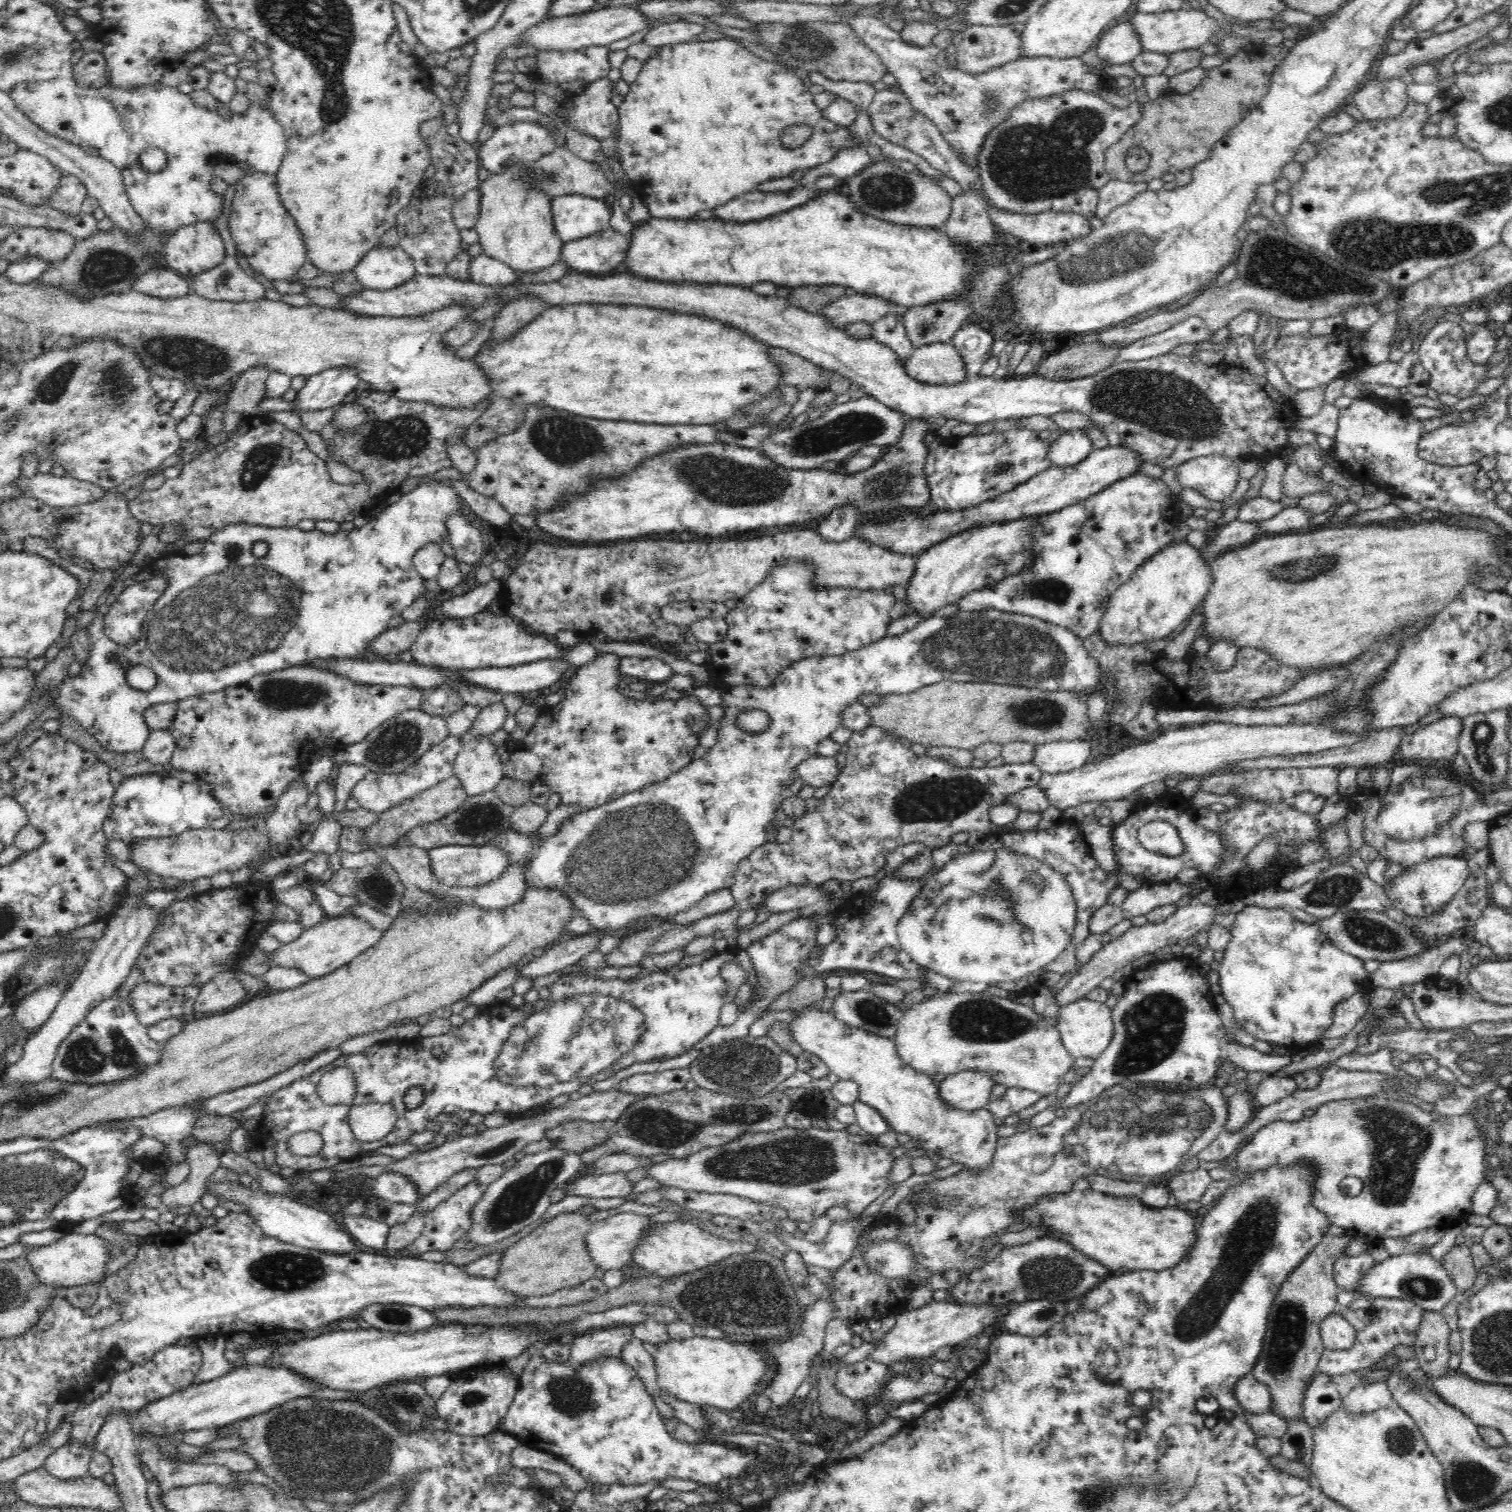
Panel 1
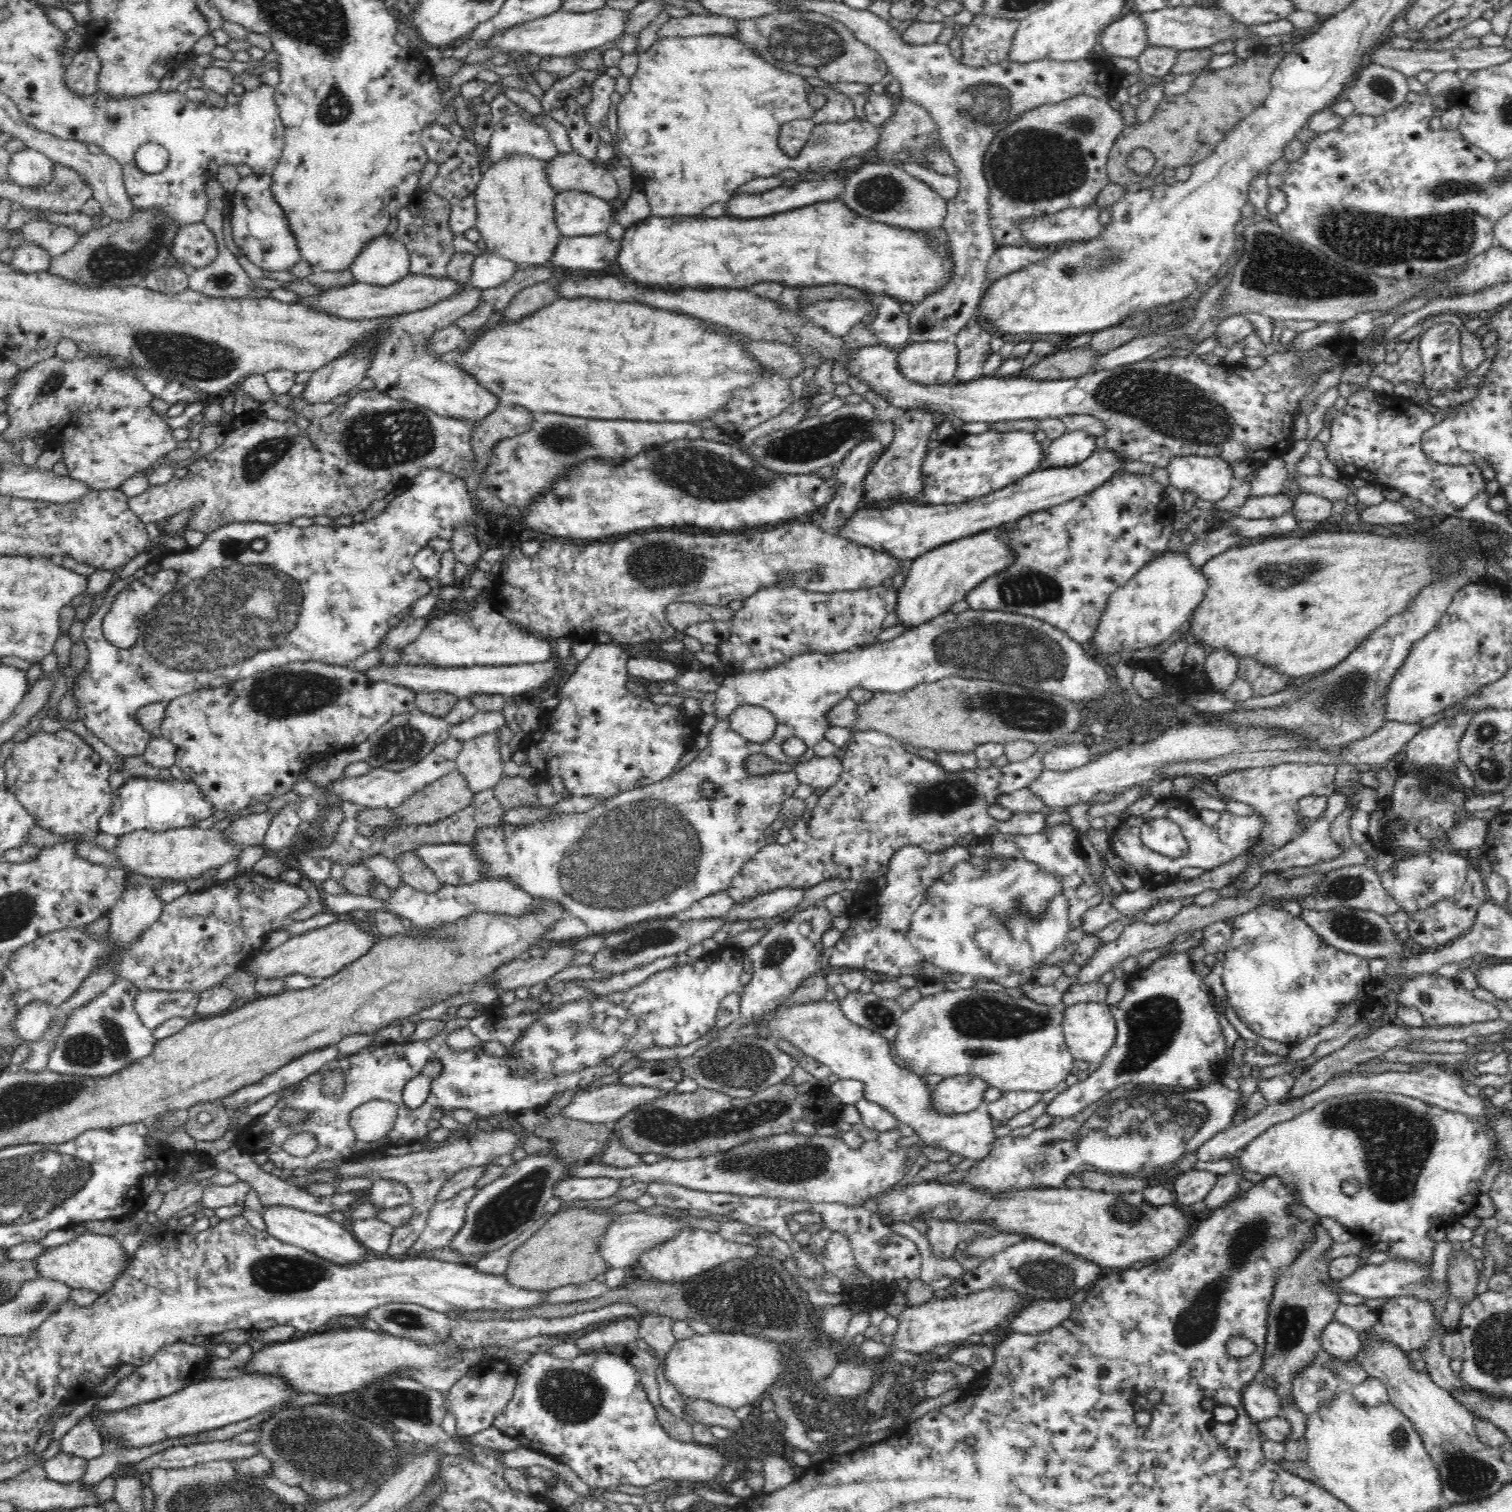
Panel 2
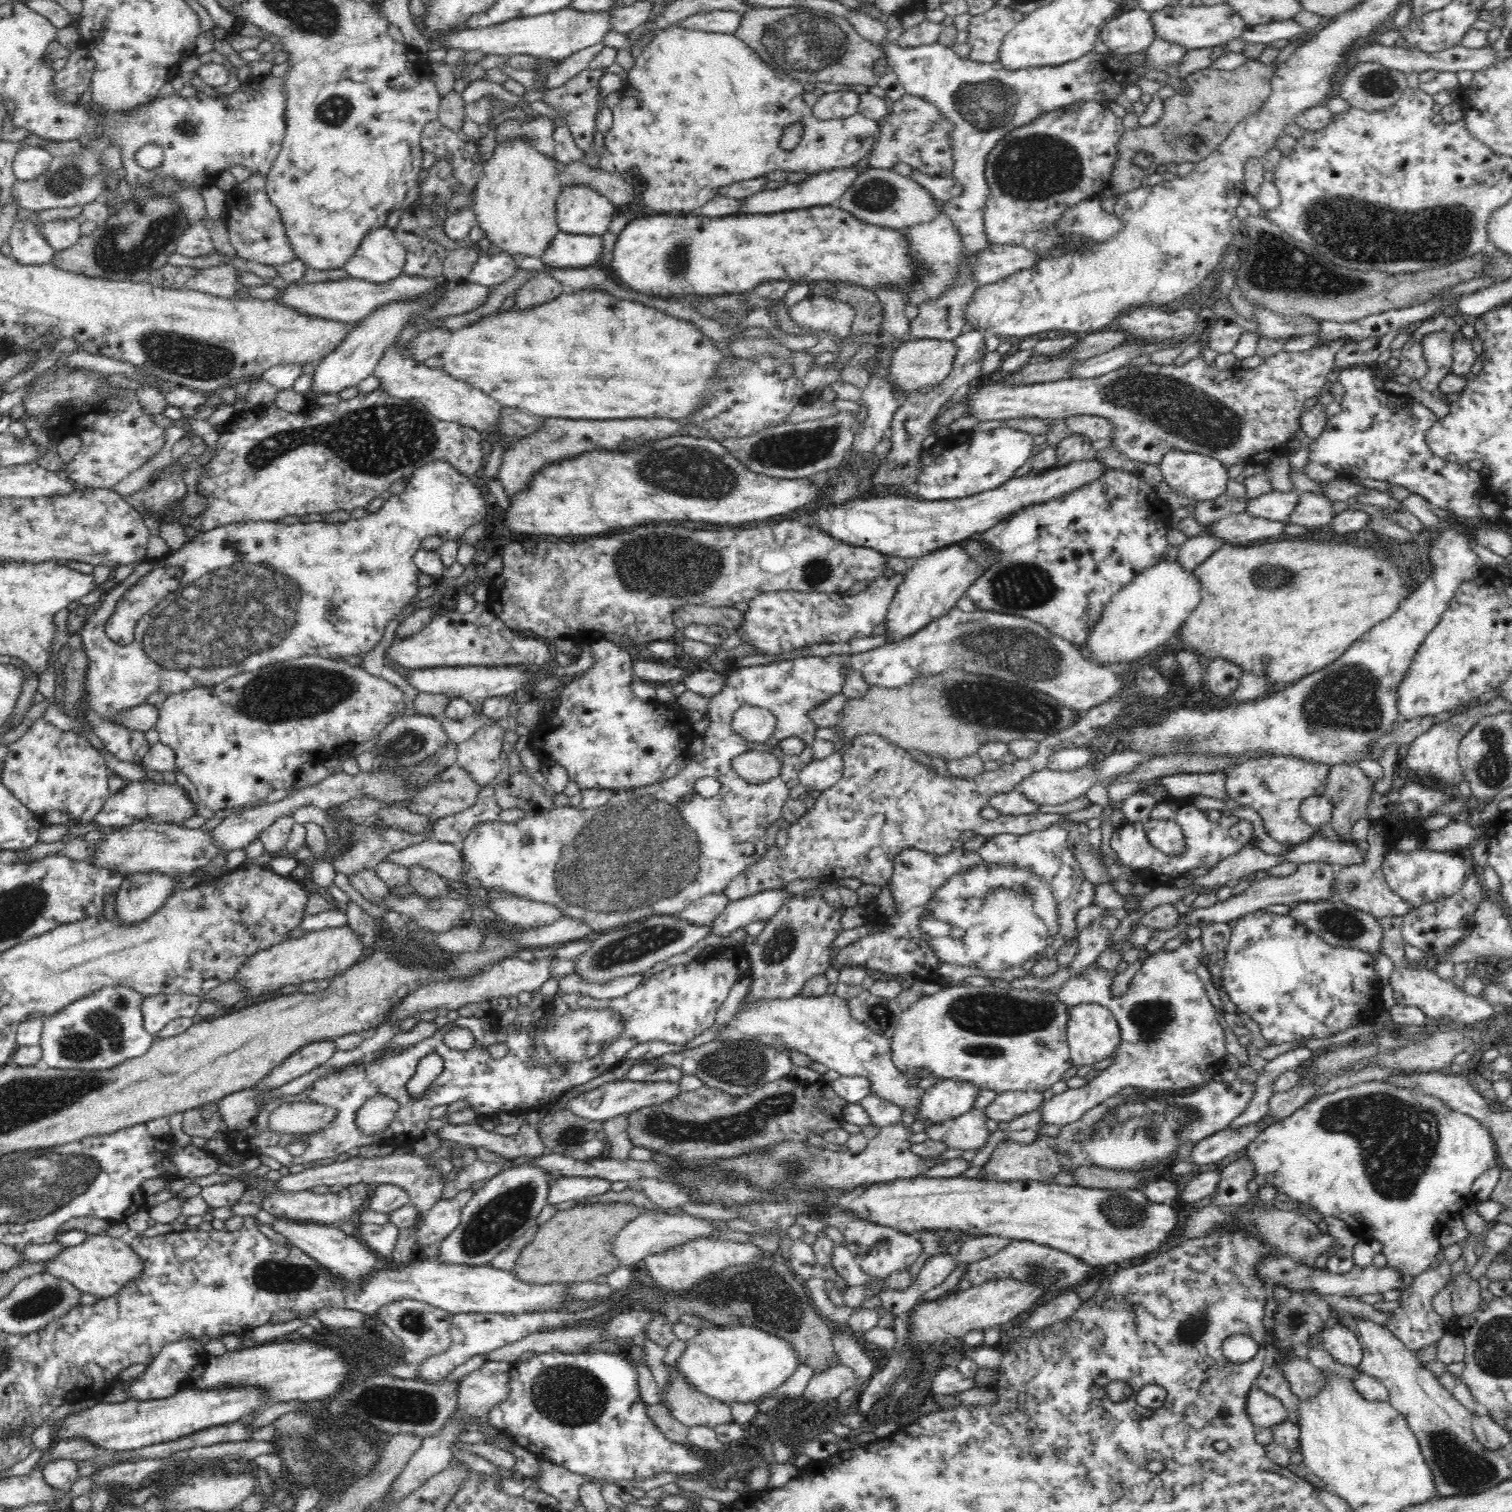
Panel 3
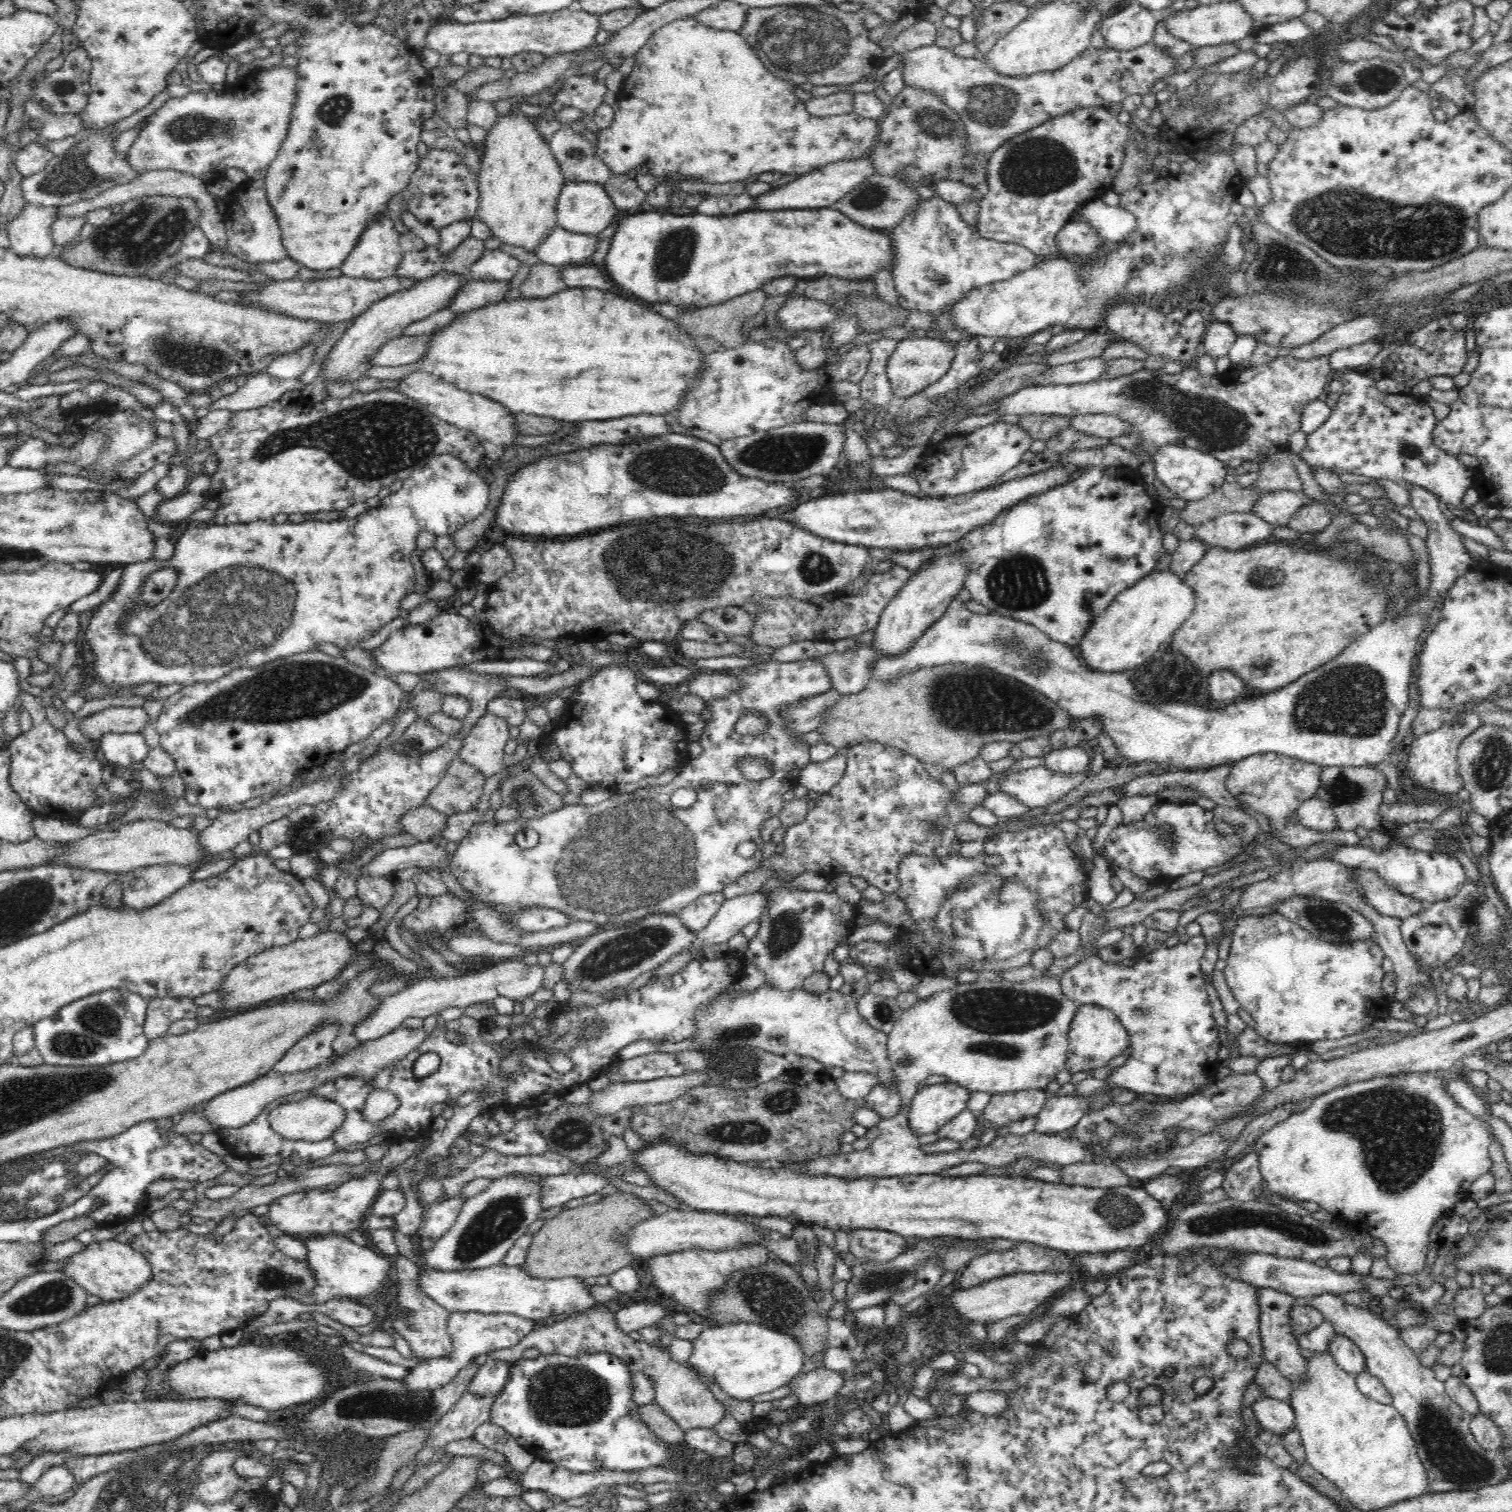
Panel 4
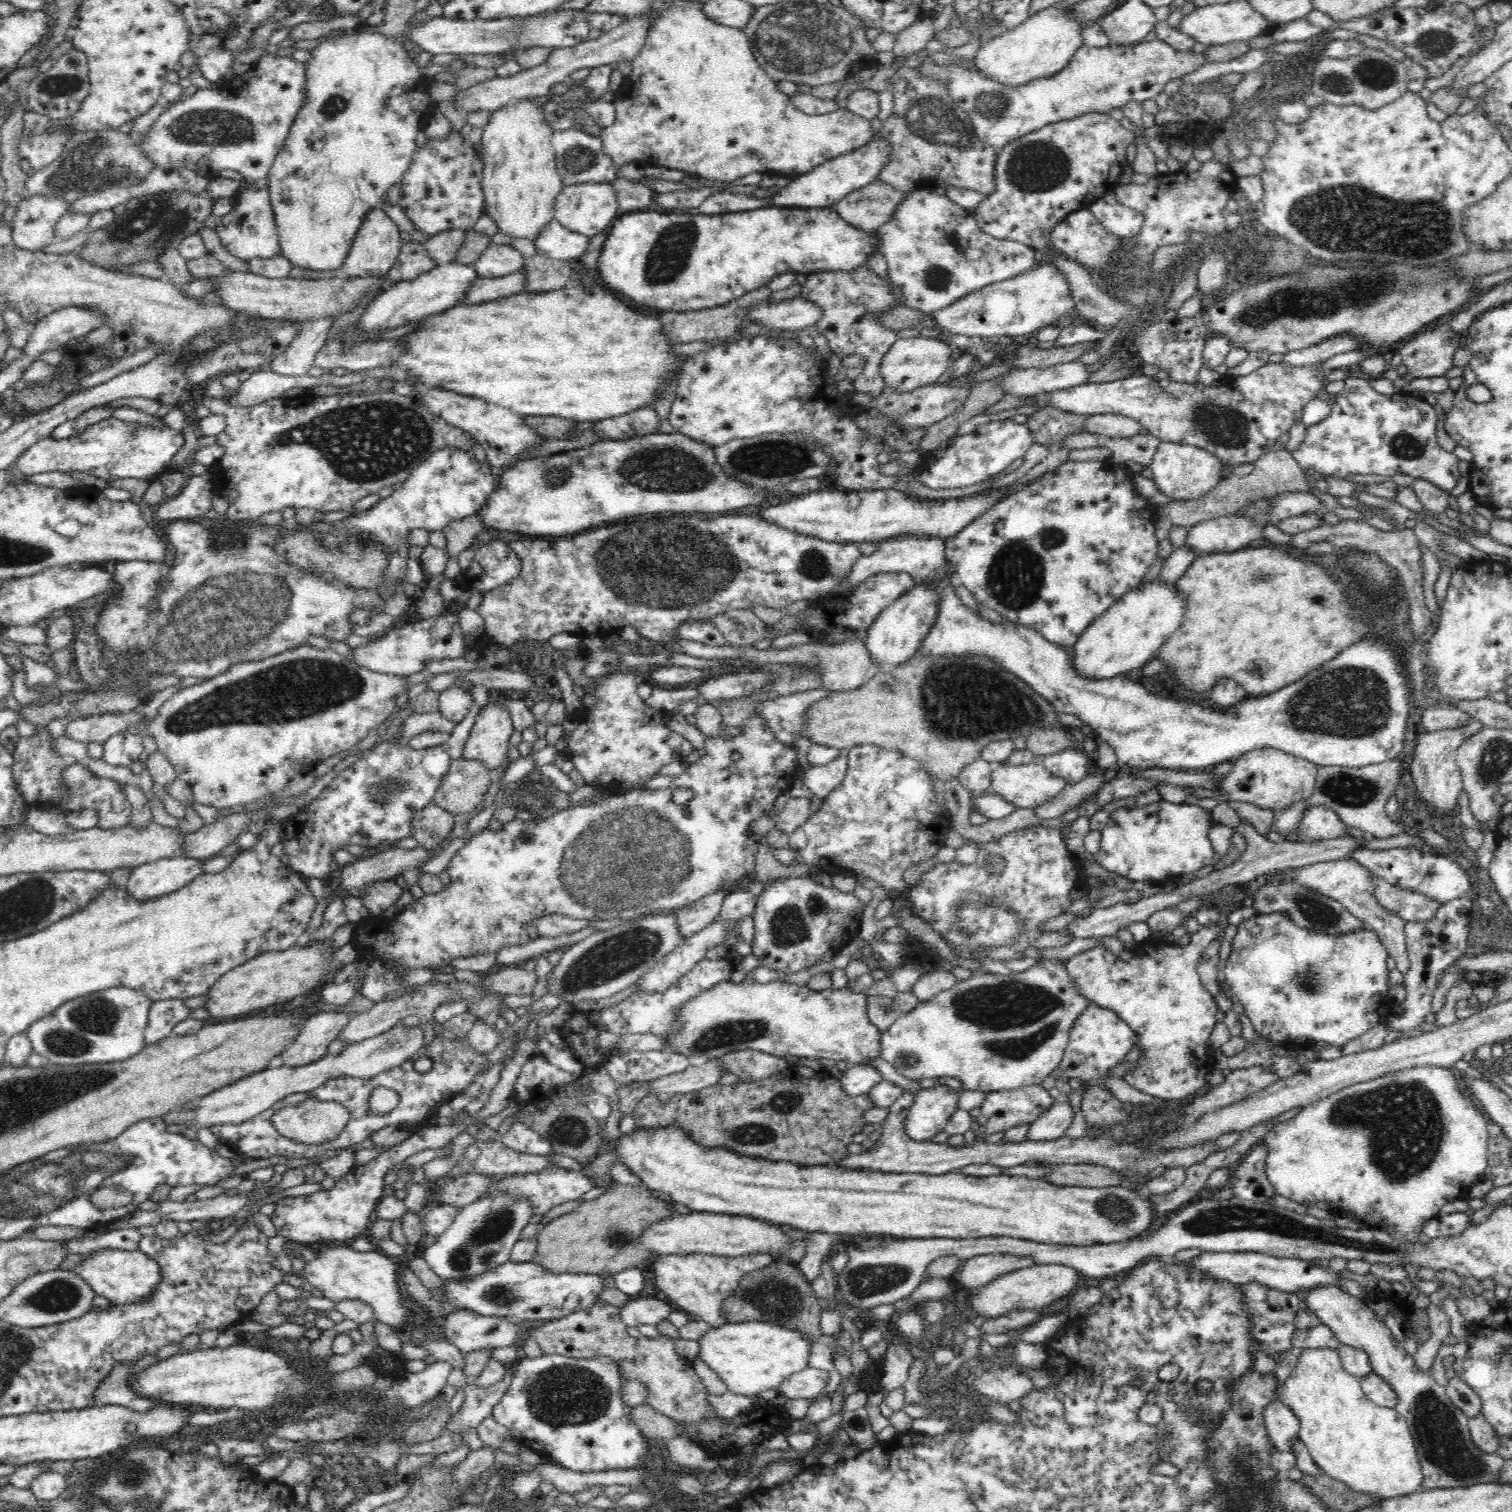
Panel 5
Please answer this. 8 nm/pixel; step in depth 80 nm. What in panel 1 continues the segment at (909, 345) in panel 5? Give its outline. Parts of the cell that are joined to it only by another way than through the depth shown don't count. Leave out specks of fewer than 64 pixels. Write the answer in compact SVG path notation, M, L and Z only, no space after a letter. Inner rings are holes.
M951 340L914 348L904 369L913 379L930 385L952 385L968 379L966 365Z

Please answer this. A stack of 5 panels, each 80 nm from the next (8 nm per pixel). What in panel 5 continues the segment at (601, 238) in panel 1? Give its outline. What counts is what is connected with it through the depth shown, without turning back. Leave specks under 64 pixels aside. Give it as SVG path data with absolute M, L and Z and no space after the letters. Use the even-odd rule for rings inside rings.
M555 218L534 242L538 253L556 260L572 260L576 264L588 251L590 237L564 228Z

